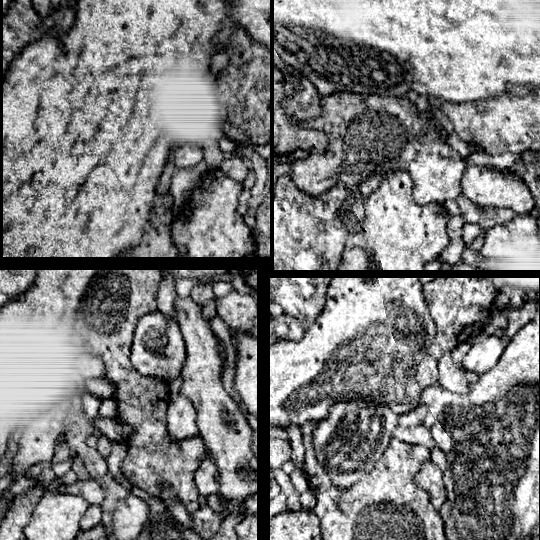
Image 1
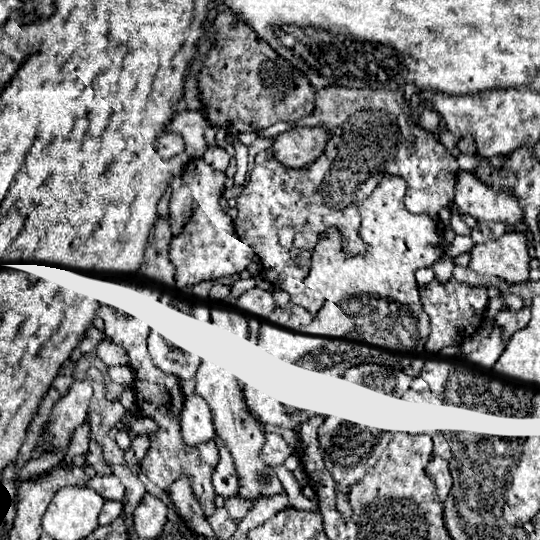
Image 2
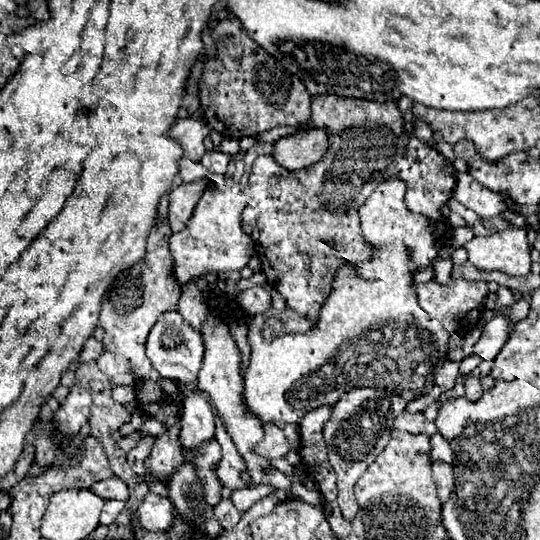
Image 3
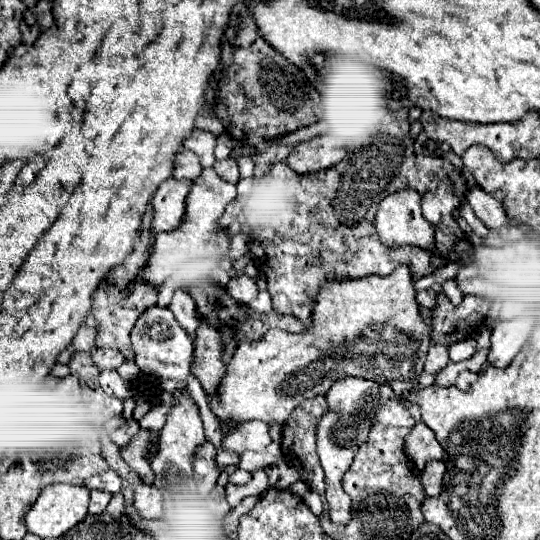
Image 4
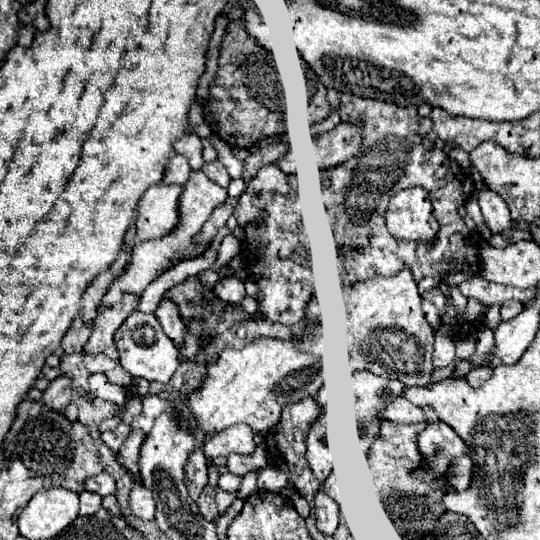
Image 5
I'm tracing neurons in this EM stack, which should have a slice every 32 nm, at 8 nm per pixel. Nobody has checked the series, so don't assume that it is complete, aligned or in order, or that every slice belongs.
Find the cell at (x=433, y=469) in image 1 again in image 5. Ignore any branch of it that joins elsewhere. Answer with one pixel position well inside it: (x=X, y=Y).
(x=461, y=472)

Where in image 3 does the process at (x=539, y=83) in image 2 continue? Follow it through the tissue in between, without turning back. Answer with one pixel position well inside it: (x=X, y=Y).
(x=497, y=133)

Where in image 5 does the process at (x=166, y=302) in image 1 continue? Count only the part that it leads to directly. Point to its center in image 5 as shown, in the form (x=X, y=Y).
(x=166, y=313)

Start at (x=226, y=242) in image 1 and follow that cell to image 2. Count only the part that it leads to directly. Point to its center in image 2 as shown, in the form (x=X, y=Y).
(x=212, y=246)

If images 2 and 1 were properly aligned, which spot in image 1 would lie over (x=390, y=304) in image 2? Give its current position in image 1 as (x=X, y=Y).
(x=391, y=311)

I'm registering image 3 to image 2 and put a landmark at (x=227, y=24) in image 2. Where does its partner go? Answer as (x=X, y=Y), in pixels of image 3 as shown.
(x=223, y=34)

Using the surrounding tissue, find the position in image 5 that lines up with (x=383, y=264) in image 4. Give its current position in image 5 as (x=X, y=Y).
(x=391, y=262)

